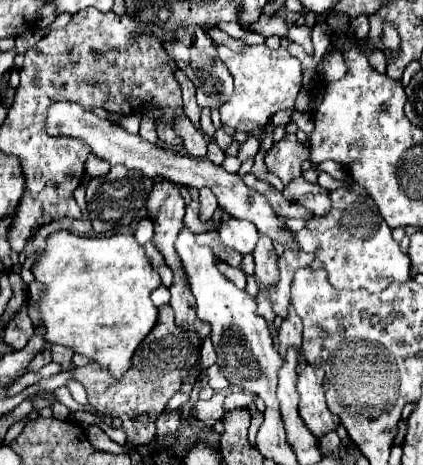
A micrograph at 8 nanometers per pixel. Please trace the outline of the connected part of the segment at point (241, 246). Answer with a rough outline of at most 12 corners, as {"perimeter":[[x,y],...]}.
{"perimeter":[[231,218],[219,236],[245,256],[257,242],[257,228],[247,220]]}

